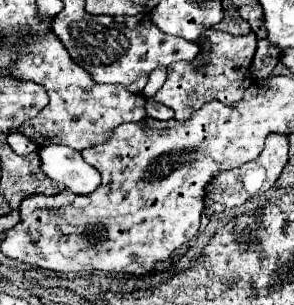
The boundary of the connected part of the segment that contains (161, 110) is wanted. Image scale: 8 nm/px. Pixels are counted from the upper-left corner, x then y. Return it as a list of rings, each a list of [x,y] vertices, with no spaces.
[[[153,98],[147,100],[145,108],[147,108],[147,116],[151,116],[155,120],[171,120],[173,118],[173,110],[169,110],[165,104],[161,104],[161,102],[153,100]]]

